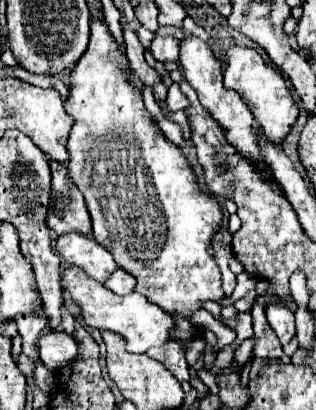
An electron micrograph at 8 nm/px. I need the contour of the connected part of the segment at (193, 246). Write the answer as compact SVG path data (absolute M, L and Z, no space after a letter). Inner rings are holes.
M91 18L89 46L71 70L71 92L65 100L65 110L75 120L67 144L71 154L69 176L85 196L93 220L93 238L113 254L119 268L137 278L135 292L169 314L177 312L181 318L191 318L205 302L223 302L221 270L207 254L213 224L221 224L223 210L217 198L201 192L185 154L163 136L143 104L141 90L131 84L129 76L129 60L109 32L105 18Z

